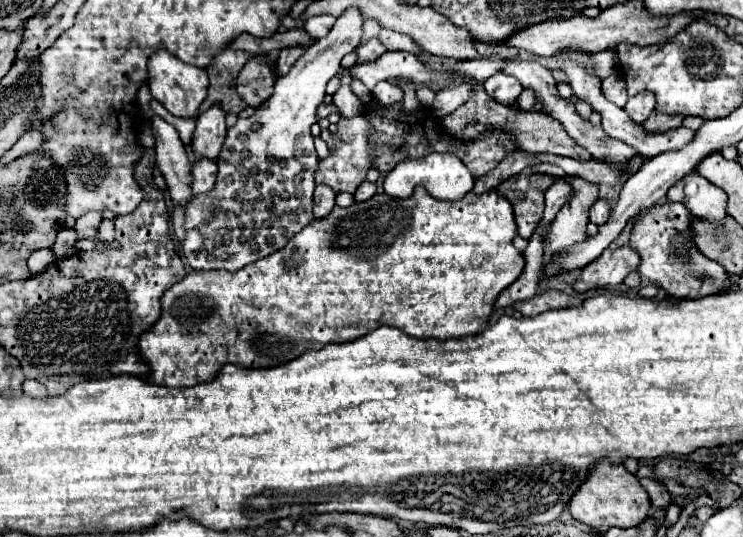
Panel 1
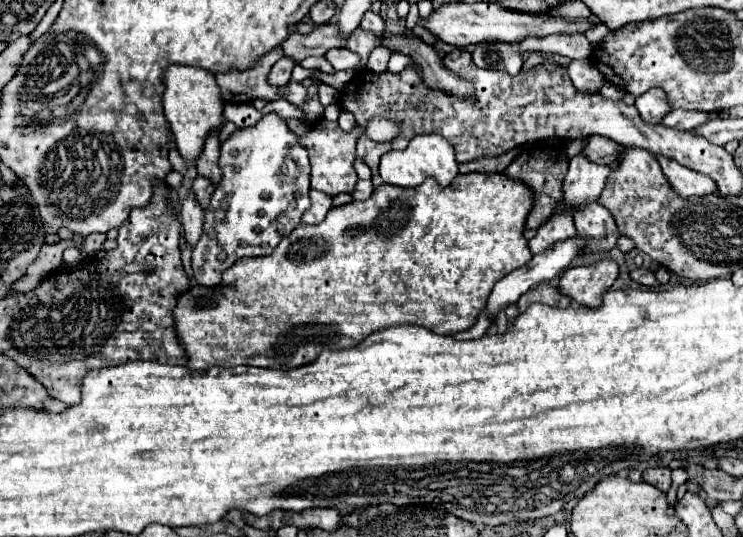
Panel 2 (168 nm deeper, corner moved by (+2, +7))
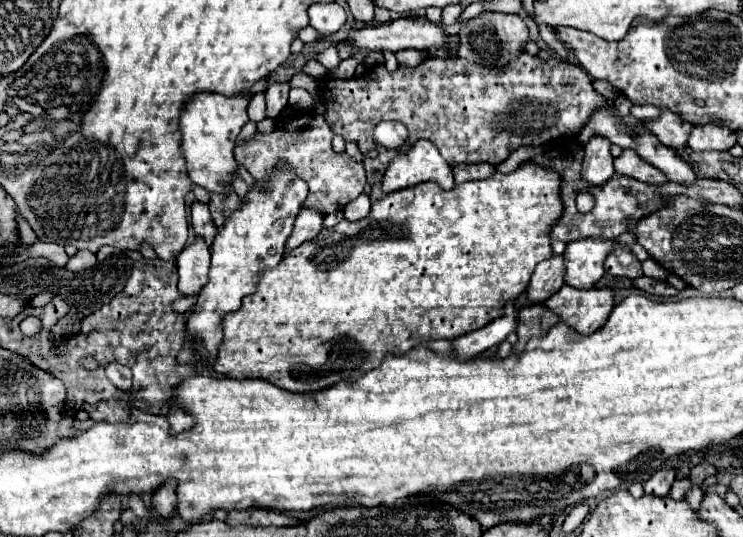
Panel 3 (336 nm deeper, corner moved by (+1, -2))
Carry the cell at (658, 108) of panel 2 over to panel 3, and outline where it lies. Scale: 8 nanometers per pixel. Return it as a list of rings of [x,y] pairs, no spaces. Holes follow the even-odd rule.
[[[662,110],[660,118],[648,120],[648,128],[652,134],[658,136],[658,140],[674,150],[684,150],[688,148],[688,136],[692,132],[692,124],[686,124],[680,120],[680,116],[674,116],[666,110]]]

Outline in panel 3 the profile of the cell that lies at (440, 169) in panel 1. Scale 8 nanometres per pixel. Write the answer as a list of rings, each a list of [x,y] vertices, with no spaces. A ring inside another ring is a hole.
[[[418,140],[406,154],[396,156],[392,164],[388,164],[382,178],[382,190],[390,194],[426,180],[436,180],[444,190],[454,188],[450,164],[430,140]]]

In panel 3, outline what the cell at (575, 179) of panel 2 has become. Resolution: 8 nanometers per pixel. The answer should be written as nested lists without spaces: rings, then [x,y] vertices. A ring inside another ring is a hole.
[[[594,136],[584,146],[584,164],[582,178],[590,184],[604,184],[614,174],[614,156],[610,154],[610,140],[602,136]]]

